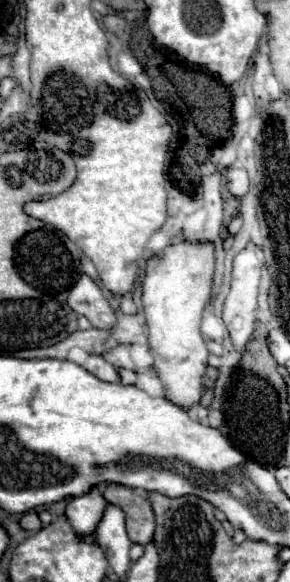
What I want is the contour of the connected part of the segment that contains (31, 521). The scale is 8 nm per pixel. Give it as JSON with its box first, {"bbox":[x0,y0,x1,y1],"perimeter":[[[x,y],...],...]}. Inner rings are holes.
{"bbox":[20,511,42,531],"perimeter":[[[28,511],[28,513],[22,517],[20,525],[22,525],[24,529],[28,529],[28,531],[38,531],[38,529],[42,529],[42,521],[40,521],[40,517],[38,517],[36,511]]]}

